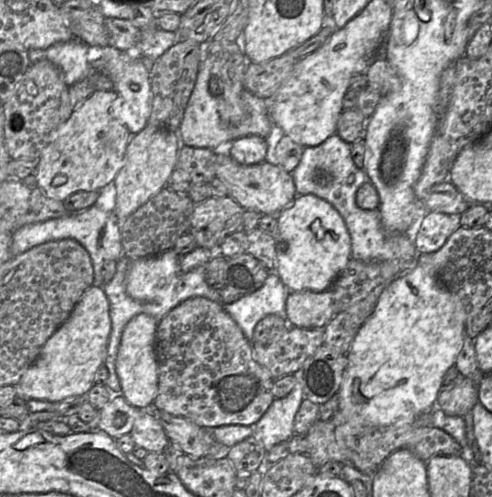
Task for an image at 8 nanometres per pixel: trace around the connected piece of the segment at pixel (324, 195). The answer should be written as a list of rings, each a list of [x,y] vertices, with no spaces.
[[[333,134],[329,138],[327,138],[323,143],[321,143],[318,146],[313,146],[313,147],[305,147],[303,150],[302,157],[300,159],[299,164],[297,167],[291,172],[291,176],[293,178],[295,188],[297,195],[306,195],[306,194],[312,194],[315,195],[328,203],[330,203],[341,215],[343,218],[345,225],[348,229],[350,238],[351,238],[351,258],[360,260],[360,261],[377,261],[377,262],[385,262],[385,263],[398,263],[399,265],[399,272],[407,273],[409,270],[412,270],[416,265],[417,265],[417,256],[419,255],[416,248],[415,248],[415,228],[413,230],[408,230],[406,232],[389,232],[386,230],[382,224],[380,213],[378,209],[373,209],[373,210],[364,210],[361,209],[357,206],[356,204],[356,192],[359,189],[359,187],[365,183],[366,181],[369,181],[367,178],[367,175],[365,174],[365,171],[363,169],[359,169],[356,167],[354,164],[352,157],[351,157],[351,152],[350,152],[350,144],[345,143],[337,134]]]

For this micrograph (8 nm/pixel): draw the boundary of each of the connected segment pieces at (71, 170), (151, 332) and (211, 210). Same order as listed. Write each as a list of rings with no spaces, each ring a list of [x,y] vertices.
[[[96,90],[59,126],[38,159],[38,187],[49,198],[64,201],[79,191],[99,191],[114,181],[124,165],[132,135],[121,119],[121,97],[114,90]]]
[[[148,314],[134,316],[125,326],[116,358],[121,395],[140,410],[151,410],[158,392],[158,365],[155,351],[158,321]]]
[[[229,196],[209,197],[195,204],[188,232],[194,236],[198,247],[215,250],[227,236],[241,230],[244,211],[245,209]]]

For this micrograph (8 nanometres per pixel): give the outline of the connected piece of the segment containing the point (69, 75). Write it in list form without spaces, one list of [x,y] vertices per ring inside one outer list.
[[[79,39],[60,42],[47,49],[29,49],[28,57],[31,63],[48,60],[62,73],[65,84],[71,85],[85,79],[94,70],[87,55],[89,45]]]

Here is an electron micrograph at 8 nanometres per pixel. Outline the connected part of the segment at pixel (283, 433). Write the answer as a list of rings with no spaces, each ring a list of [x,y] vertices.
[[[303,367],[293,374],[297,382],[284,398],[274,398],[268,410],[253,425],[254,438],[268,452],[273,446],[288,440],[294,435],[295,415],[304,400]]]

